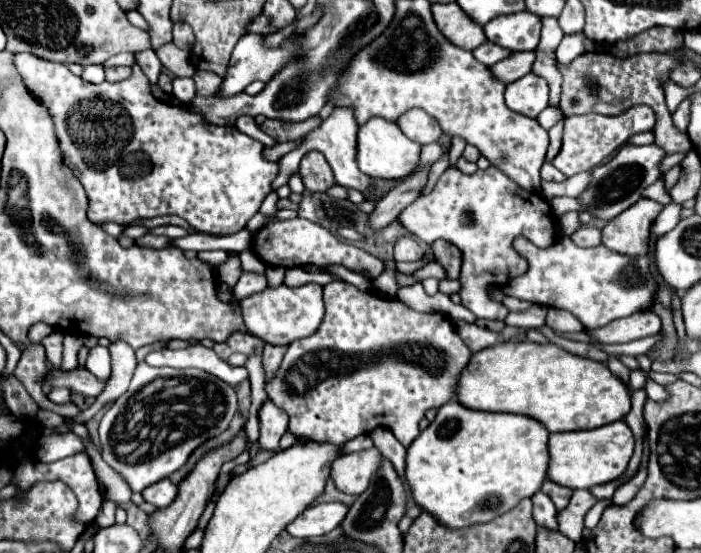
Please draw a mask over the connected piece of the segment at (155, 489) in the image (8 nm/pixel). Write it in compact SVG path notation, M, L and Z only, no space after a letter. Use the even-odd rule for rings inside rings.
M162 479L162 481L146 487L142 491L142 497L146 503L150 503L154 507L166 507L174 501L176 493L178 493L178 487L170 479Z

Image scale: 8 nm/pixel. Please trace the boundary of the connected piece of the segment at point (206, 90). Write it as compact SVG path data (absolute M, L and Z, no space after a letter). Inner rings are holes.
M196 71L192 79L196 83L196 95L204 95L204 97L214 95L218 91L218 85L222 83L222 79L210 71Z

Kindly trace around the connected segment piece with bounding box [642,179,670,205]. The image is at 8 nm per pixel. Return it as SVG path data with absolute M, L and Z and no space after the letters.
M660 179L660 181L656 181L654 185L646 187L646 189L644 189L644 193L642 193L642 197L652 199L652 201L658 201L660 205L670 203L670 195L666 195L666 191L664 191L664 181L662 181L662 179Z

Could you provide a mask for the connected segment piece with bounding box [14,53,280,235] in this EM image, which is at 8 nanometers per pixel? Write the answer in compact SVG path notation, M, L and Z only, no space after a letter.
M18 53L14 67L28 93L48 109L54 121L64 165L74 171L88 195L88 219L92 223L114 221L128 225L134 219L178 215L204 233L232 235L244 229L250 217L258 213L280 171L278 163L264 157L264 145L236 127L214 125L194 109L152 97L150 83L138 65L132 67L130 79L120 83L104 81L100 85L76 77L64 63L52 63L30 53Z

